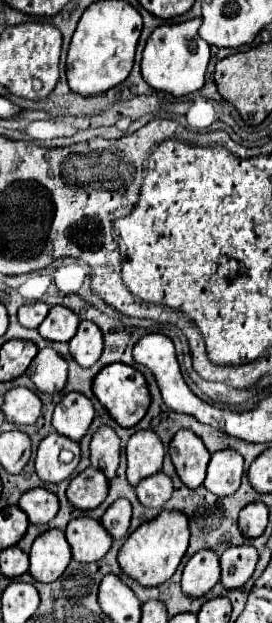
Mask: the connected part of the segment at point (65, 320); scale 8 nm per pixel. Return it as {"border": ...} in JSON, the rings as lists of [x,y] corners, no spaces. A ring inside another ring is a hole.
{"border":[[[52,306],[44,322],[38,326],[38,332],[42,338],[52,342],[68,342],[78,328],[80,318],[64,306]]]}

